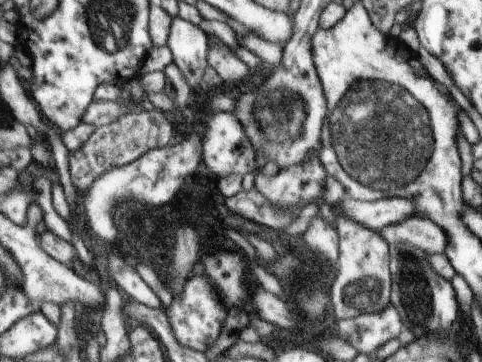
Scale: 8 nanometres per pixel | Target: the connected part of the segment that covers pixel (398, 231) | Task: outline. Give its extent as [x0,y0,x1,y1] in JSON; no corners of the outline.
[379,217,446,256]

